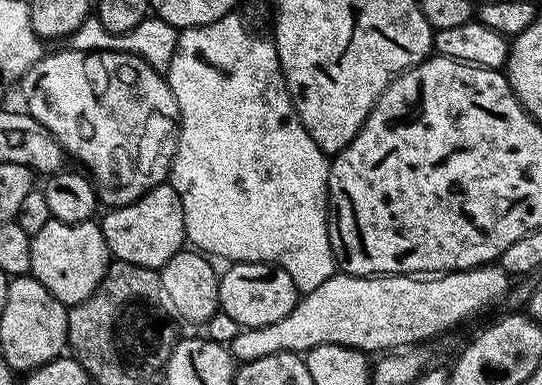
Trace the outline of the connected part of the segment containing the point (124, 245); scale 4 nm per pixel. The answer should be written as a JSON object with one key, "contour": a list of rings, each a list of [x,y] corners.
{"contour":[[[163,184],[152,188],[132,204],[115,206],[105,213],[100,218],[102,235],[111,255],[119,262],[158,270],[165,262],[172,260],[172,256],[176,256],[176,252],[183,249],[186,242],[184,204],[180,204],[180,196],[176,196],[176,188],[172,185]]]}

